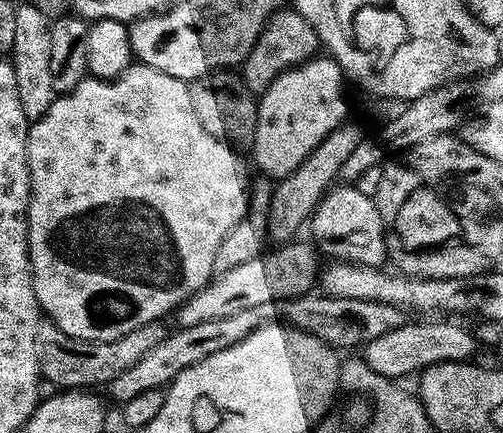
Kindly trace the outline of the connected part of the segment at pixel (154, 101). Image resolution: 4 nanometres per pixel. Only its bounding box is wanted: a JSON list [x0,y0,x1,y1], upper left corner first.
[25,63,251,341]

